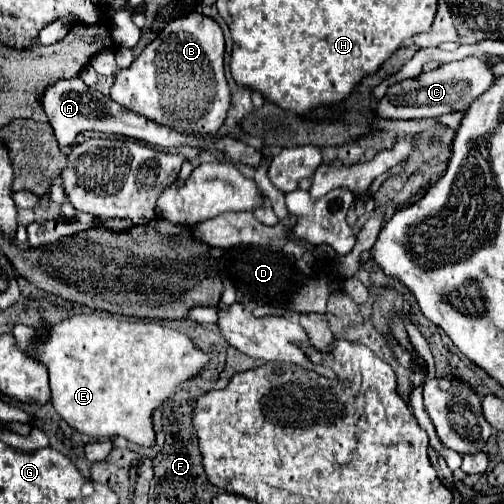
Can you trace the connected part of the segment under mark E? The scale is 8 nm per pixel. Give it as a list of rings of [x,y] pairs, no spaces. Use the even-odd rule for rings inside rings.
[[[76,314],[52,326],[46,342],[26,342],[32,328],[14,326],[14,338],[22,350],[44,362],[50,372],[54,410],[78,432],[92,438],[126,438],[132,444],[152,448],[152,412],[176,390],[200,376],[210,358],[186,334],[158,322],[118,322],[94,314]]]

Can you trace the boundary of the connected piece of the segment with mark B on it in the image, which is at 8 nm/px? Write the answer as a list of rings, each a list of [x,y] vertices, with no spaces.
[[[202,14],[170,22],[130,68],[116,74],[110,98],[144,118],[152,118],[152,122],[180,130],[180,134],[216,134],[226,122],[232,102],[224,72],[222,28]]]

